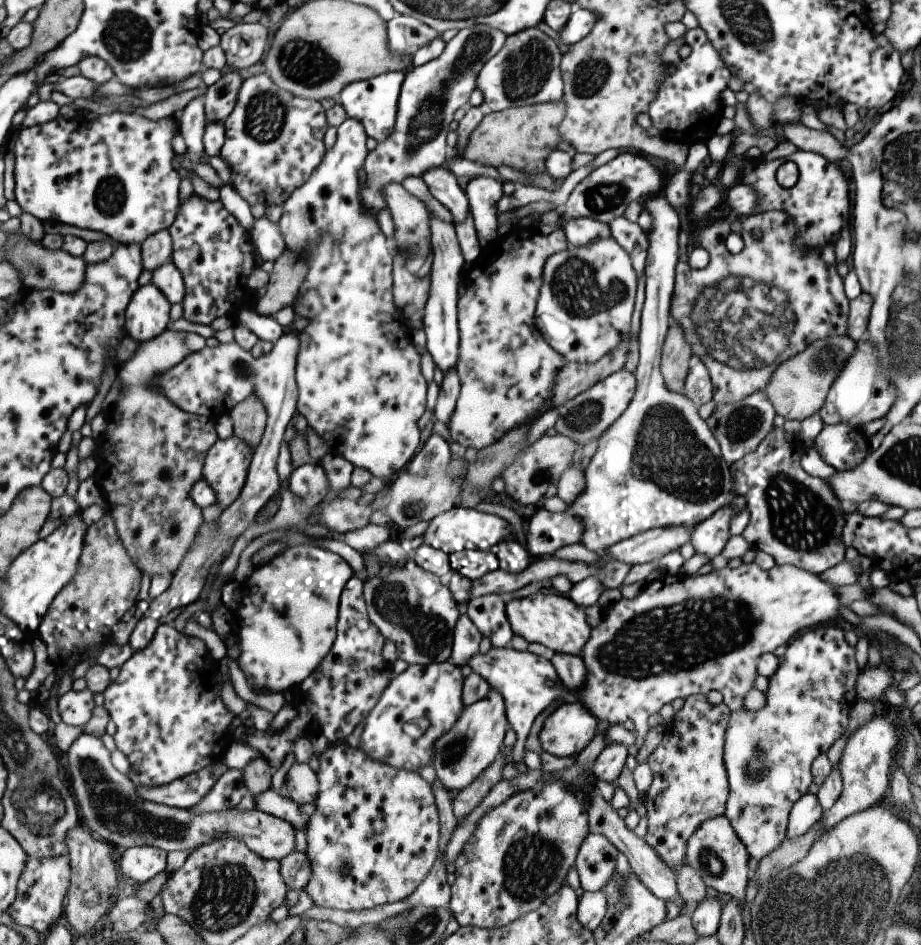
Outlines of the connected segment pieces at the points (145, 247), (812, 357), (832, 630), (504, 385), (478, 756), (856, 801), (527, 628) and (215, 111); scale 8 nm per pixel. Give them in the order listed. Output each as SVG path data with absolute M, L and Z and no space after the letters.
M168 229L153 234L142 244L144 269L154 272L165 263L172 262L174 254L174 239Z
M847 335L829 336L824 339L819 339L818 341L813 341L795 356L789 357L787 360L777 364L777 366L774 366L769 377L769 382L764 386L762 392L773 406L775 415L782 416L784 420L790 419L801 422L805 418L817 413L819 408L824 404L824 399L835 379L837 371L842 367L845 359L854 349L854 344L855 342Z
M834 623L814 625L809 630L805 630L803 634L799 634L797 638L793 638L789 644L786 644L785 653L777 657L777 666L775 672L768 676L767 688L762 693L765 697L763 708L759 710L748 711L739 709L730 711L727 728L724 732L724 746L723 746L723 764L724 769L727 770L729 776L728 795L724 806L724 815L729 819L731 828L735 831L737 838L745 846L748 855L754 859L760 859L770 854L779 844L786 839L786 821L788 818L789 810L803 794L807 793L807 788L812 782L810 774L810 767L813 760L827 752L828 748L845 732L847 728L847 715L849 709L856 702L856 694L854 691L854 682L858 673L858 667L855 664L854 648L849 646L845 641L844 632L837 628Z
M512 227L500 236L481 238L481 247L475 260L469 263L462 279L464 294L456 304L458 328L458 357L454 366L460 389L458 398L446 423L449 438L461 448L480 450L499 439L516 425L531 422L535 416L551 408L551 392L555 374L565 359L543 340L533 324L536 298L542 283L545 260L552 254L569 248L561 227L542 235L535 228Z
M489 687L483 698L462 708L459 719L438 738L434 747L435 776L448 792L463 790L492 763L501 750L503 735L508 728L503 697L494 688Z
M873 716L847 738L837 763L842 781L842 792L837 801L821 814L824 832L838 824L844 817L873 807L883 796L889 784L890 775L899 758L903 739L885 720Z
M549 590L547 594L537 591L526 598L511 598L505 604L504 612L513 635L521 636L527 643L543 644L554 653L580 656L581 647L589 636L590 627L585 621L584 609L553 590Z
M230 68L225 71L224 76L217 84L207 88L205 94L206 118L211 123L225 123L227 121L227 118L234 112L235 106L238 106L238 95L243 84L243 78L241 78L241 74L239 74L238 70Z

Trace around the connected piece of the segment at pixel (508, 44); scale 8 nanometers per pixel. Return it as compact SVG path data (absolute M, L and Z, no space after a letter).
M536 27L506 36L503 47L483 64L474 81L474 88L481 92L483 107L490 112L545 102L557 104L564 95L558 68L561 56L556 42Z

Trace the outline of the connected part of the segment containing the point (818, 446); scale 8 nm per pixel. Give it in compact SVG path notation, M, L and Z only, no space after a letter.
M845 422L823 425L813 440L812 448L831 469L849 471L870 453L868 439L859 426L851 427Z

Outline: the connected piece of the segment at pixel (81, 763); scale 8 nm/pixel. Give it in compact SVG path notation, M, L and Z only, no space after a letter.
M81 732L72 742L69 750L63 758L66 762L66 770L70 775L73 794L75 794L75 807L79 810L82 823L91 828L92 833L111 842L111 845L131 849L132 847L153 846L164 852L192 850L193 852L204 845L211 845L219 839L236 839L242 841L250 850L265 859L283 860L295 851L295 826L284 818L266 814L256 807L252 810L237 810L229 808L220 812L196 814L192 809L169 807L148 801L139 795L136 784L129 775L121 774L113 762L111 751L104 740L88 732Z

